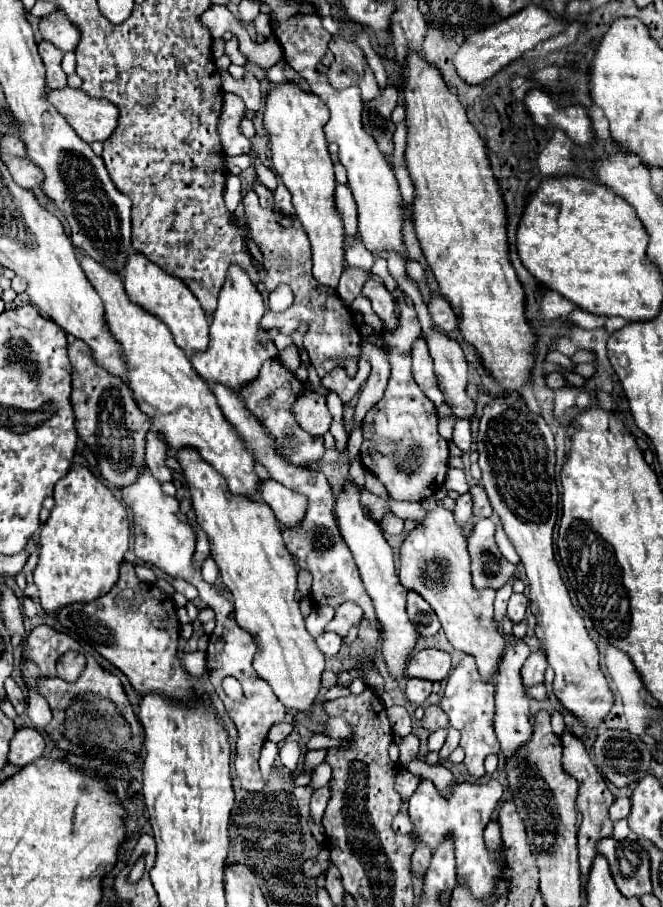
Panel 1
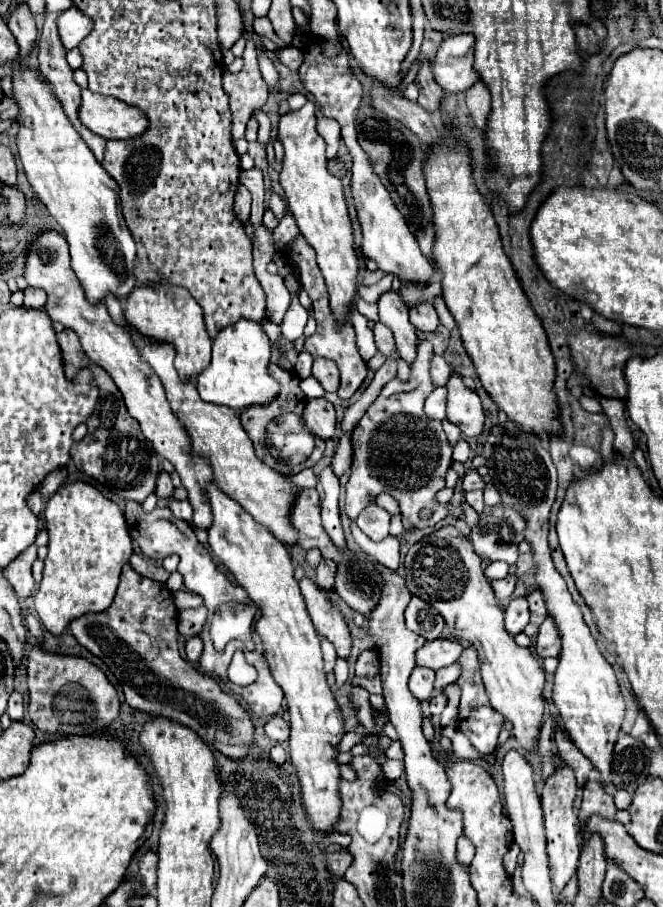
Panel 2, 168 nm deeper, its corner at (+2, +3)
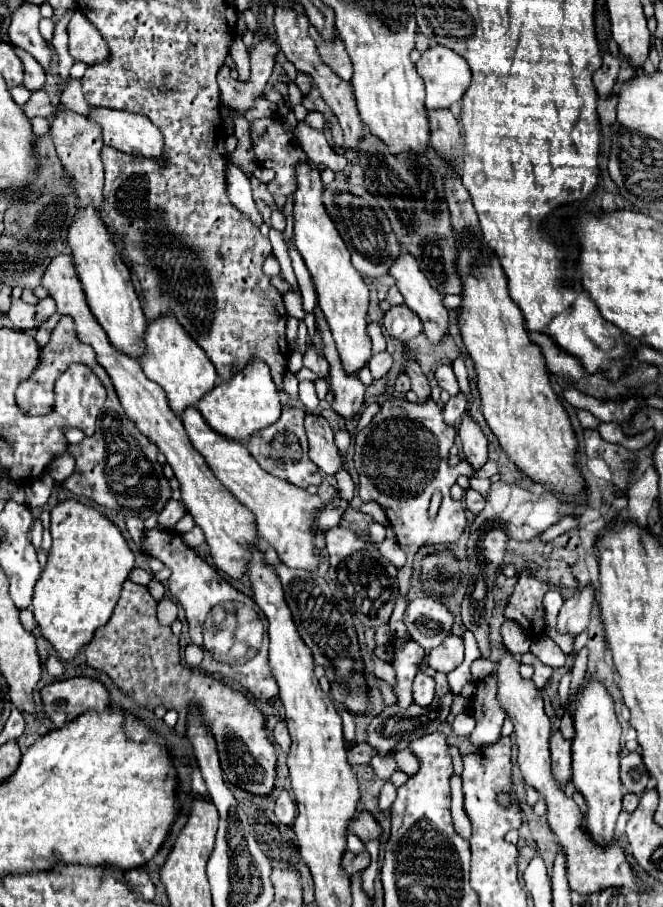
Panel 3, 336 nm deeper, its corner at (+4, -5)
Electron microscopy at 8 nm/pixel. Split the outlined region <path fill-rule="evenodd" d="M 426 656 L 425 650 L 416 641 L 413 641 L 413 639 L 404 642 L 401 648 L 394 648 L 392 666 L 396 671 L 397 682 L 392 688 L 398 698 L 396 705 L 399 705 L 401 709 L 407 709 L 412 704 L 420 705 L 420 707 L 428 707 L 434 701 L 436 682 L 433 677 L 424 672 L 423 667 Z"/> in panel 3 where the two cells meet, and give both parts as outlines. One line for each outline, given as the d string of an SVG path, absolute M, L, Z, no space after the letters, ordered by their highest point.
M413 639L404 642L401 648L394 648L392 666L396 671L397 682L392 688L398 698L396 705L401 709L407 709L414 704L412 684L417 672L423 669L426 656L425 650Z
M420 669L415 675L412 684L412 696L414 704L420 707L428 707L435 697L436 682L433 677L427 675L424 669Z

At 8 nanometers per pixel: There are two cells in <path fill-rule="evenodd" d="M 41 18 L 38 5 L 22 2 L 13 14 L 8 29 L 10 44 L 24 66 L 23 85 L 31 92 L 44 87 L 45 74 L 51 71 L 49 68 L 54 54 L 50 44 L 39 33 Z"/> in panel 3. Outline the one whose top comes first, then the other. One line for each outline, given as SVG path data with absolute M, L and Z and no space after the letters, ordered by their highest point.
M22 2L12 16L8 38L14 48L24 49L32 55L46 74L51 71L49 68L54 52L39 33L38 25L41 18L38 5Z
M14 48L14 53L19 56L24 66L24 82L23 85L31 92L40 91L44 87L45 73L42 66L37 64L32 55L24 49Z

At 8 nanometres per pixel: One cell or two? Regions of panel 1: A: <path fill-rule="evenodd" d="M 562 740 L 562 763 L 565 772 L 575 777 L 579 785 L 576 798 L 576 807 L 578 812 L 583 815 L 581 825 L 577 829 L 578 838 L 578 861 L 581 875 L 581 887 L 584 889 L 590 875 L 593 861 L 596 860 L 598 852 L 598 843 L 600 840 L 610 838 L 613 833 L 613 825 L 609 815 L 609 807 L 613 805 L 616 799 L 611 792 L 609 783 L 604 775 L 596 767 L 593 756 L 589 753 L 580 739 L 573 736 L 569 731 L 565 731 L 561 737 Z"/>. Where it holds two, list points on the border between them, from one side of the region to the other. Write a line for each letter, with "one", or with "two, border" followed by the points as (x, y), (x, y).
A: one

